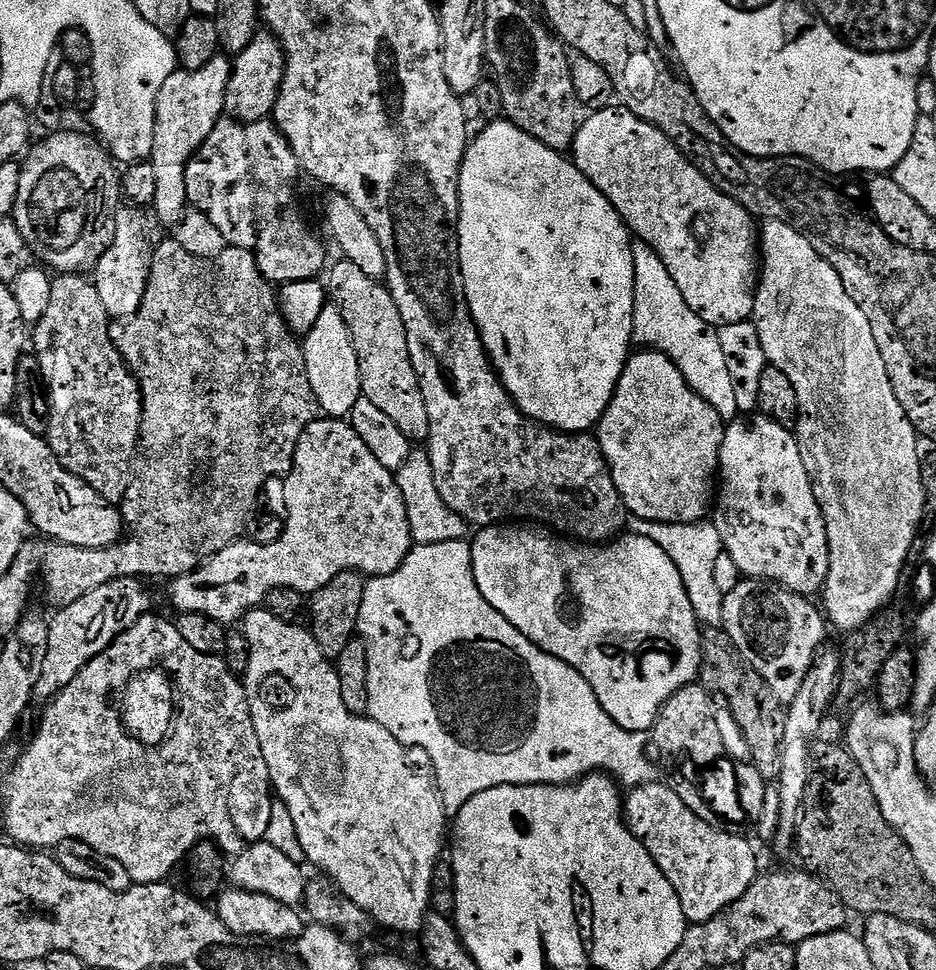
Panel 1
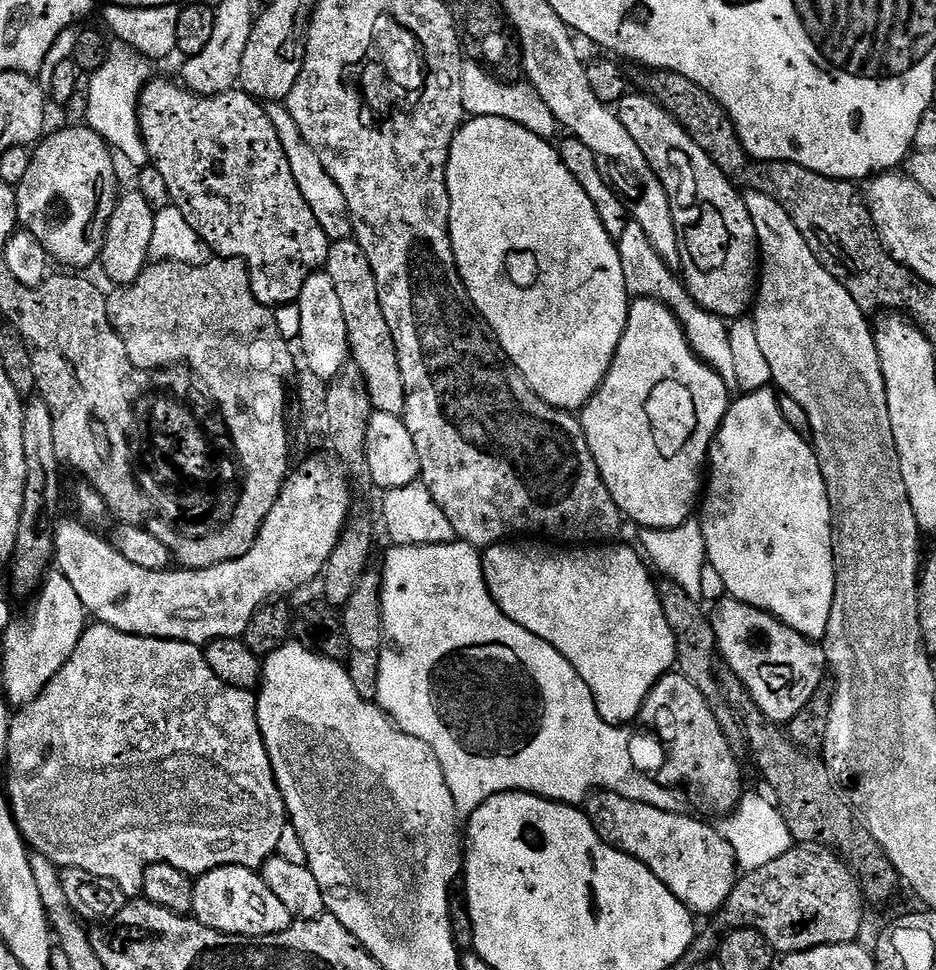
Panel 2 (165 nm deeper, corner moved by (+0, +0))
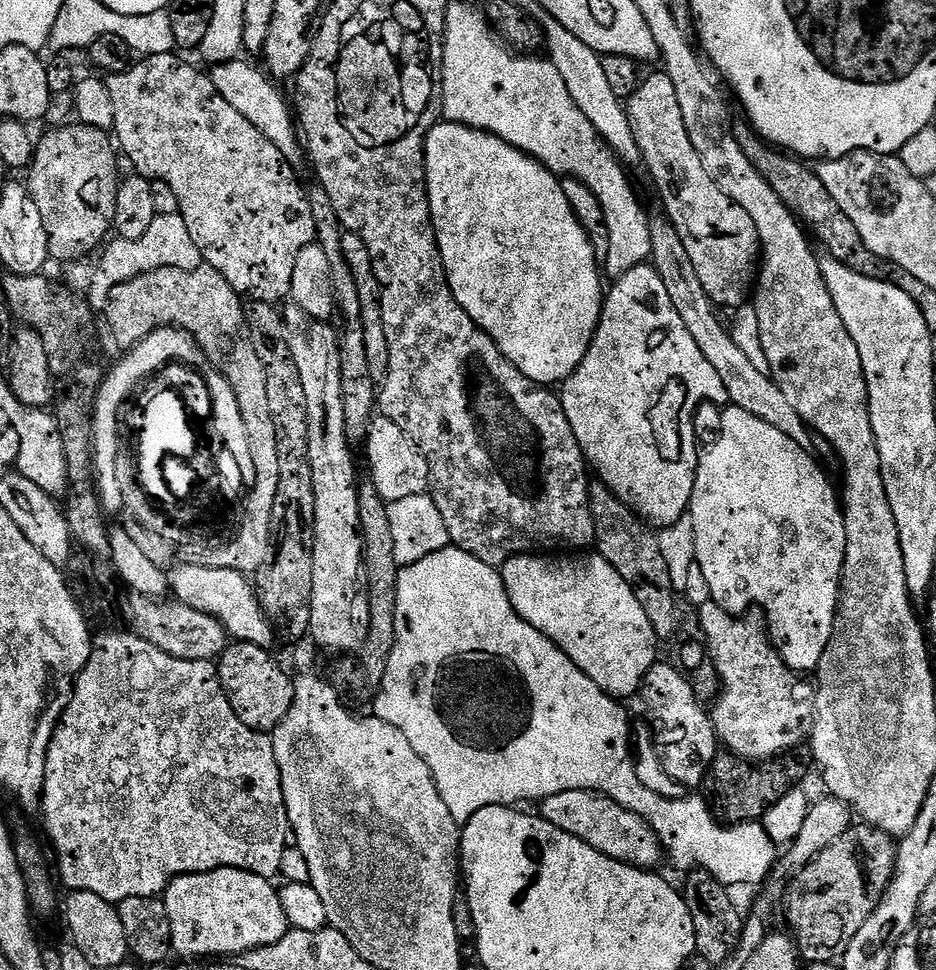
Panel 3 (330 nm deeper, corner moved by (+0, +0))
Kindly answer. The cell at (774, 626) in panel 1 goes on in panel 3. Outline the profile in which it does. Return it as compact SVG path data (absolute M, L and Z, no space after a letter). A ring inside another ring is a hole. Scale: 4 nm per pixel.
M711 602L698 609L700 628L704 631L703 643L712 657L714 666L720 675L721 689L710 708L712 726L717 741L733 756L749 762L763 762L774 756L783 756L805 743L812 727L812 706L814 696L811 691L804 692L799 684L797 673L791 672L776 652L776 647L759 619L744 620L743 615L732 616L722 606Z

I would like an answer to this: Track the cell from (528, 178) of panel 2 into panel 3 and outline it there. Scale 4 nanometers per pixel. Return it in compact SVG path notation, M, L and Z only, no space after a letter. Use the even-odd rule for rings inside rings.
M437 122L424 140L424 188L428 191L432 225L436 231L436 245L444 263L444 273L458 306L466 310L466 314L470 314L472 321L496 343L500 353L519 372L526 374L526 378L530 378L533 384L556 386L567 380L570 374L574 374L582 358L586 358L586 350L590 350L590 342L600 321L600 310L604 306L606 288L605 285L600 285L602 268L598 263L598 250L590 243L584 229L572 215L570 204L566 202L566 194L556 174L489 132L479 132L461 124Z

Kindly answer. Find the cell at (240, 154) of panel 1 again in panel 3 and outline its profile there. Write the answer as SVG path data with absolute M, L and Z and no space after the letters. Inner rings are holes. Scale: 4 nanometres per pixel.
M172 52L146 56L139 62L133 63L124 72L109 75L106 80L110 102L114 106L114 140L119 151L123 155L124 152L128 155L129 162L136 167L133 169L139 175L147 176L151 181L161 180L174 190L174 195L178 198L178 214L186 222L186 230L190 230L190 238L194 238L194 246L198 246L201 261L207 267L218 270L218 274L222 274L226 282L230 282L230 286L236 293L242 298L275 306L280 304L279 300L287 301L292 294L294 262L298 262L298 254L302 254L302 250L306 250L306 246L313 243L316 238L314 214L310 210L310 202L305 189L303 187L300 189L300 184L296 181L295 174L292 173L295 172L293 165L285 160L278 146L270 142L270 138L258 134L258 130L254 130L254 126L250 126L250 122L246 122L246 118L242 118L242 114L238 114L238 110L234 110L234 106L230 106L218 94L218 90L214 90L211 75L207 71L199 72L194 65L179 60Z

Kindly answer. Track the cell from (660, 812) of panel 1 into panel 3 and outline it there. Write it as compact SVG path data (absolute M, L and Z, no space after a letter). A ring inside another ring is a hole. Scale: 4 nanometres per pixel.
M562 790L558 794L550 794L545 800L539 801L538 815L546 822L558 826L558 830L574 834L574 838L618 862L645 870L659 869L662 845L656 837L656 831L638 814L626 810L603 792Z

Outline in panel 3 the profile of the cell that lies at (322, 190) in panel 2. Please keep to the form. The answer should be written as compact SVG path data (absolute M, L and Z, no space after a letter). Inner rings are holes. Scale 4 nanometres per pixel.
M244 58L215 65L210 72L214 90L218 90L218 94L230 106L234 106L234 110L238 110L238 114L242 114L242 118L246 118L246 122L250 122L250 126L258 130L258 134L270 138L270 142L278 146L278 150L289 164L299 165L300 156L302 160L302 140L298 135L298 125L294 119L293 109L289 101L287 104L283 94L276 89L279 87L259 67L257 68L247 64Z

